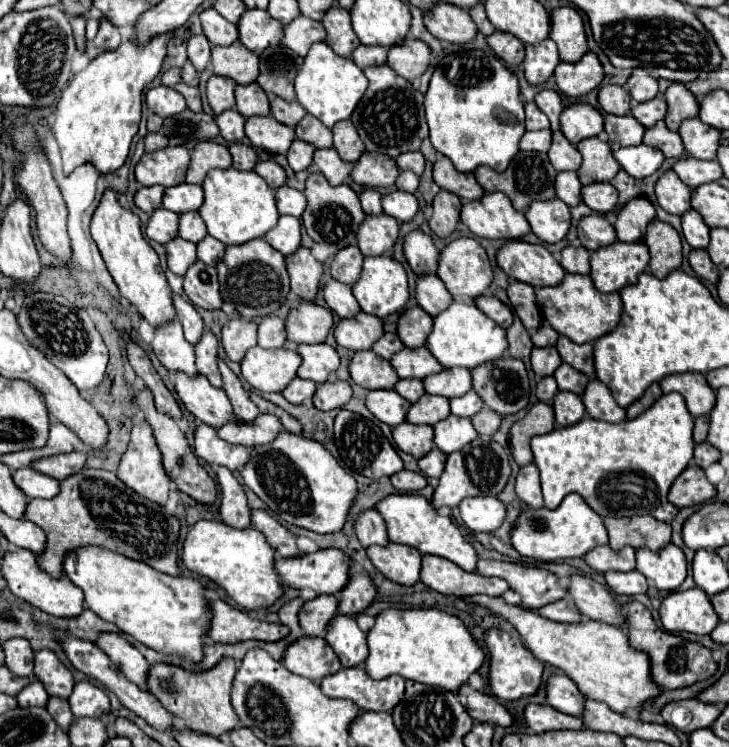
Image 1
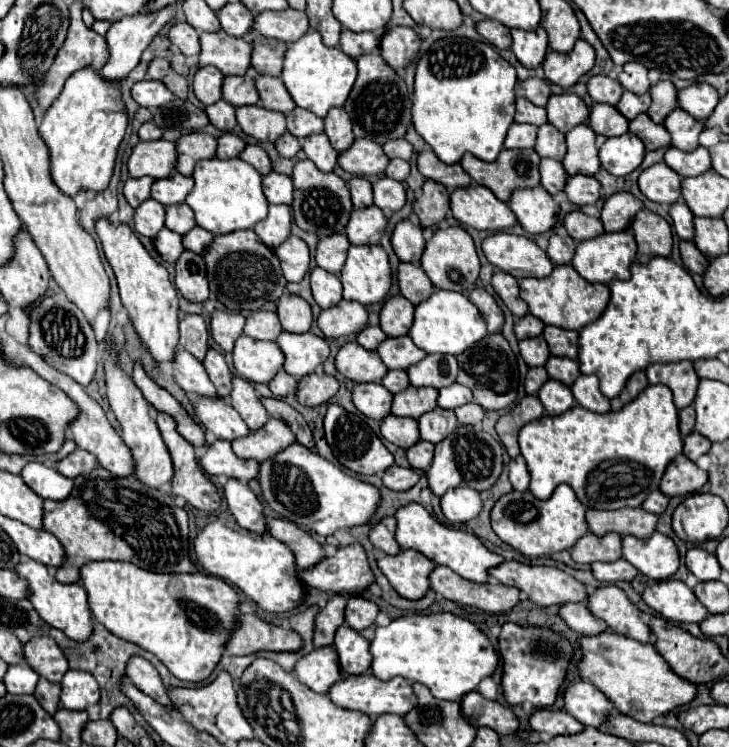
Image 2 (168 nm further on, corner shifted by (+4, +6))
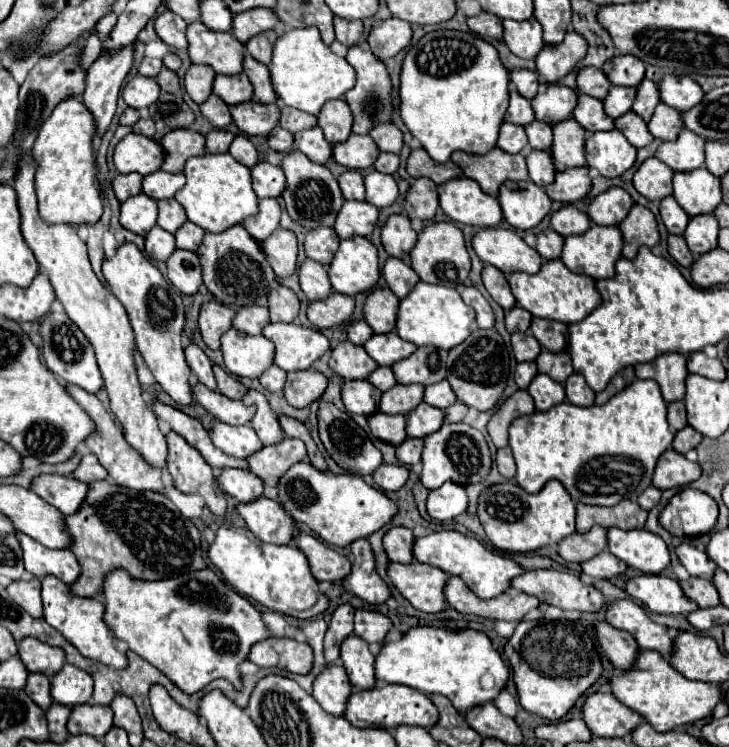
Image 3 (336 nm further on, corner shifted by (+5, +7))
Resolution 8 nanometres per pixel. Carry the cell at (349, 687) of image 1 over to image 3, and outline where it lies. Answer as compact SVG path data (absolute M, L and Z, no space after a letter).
M378 685L370 691L358 691L352 693L348 699L346 719L354 727L380 727L380 729L396 729L398 725L416 725L430 729L438 721L438 709L436 705L422 695L420 691L404 685Z

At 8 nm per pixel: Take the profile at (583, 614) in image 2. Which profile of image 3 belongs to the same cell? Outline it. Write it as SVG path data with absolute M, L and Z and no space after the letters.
M606 621L604 623L596 623L596 633L598 633L600 647L604 649L606 657L612 661L612 665L618 671L624 671L626 667L636 663L640 647L638 647L636 639L630 633L614 629Z

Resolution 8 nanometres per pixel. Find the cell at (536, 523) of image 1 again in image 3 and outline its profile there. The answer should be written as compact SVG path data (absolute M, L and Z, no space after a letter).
M514 481L488 485L478 495L478 519L488 539L496 549L508 553L526 553L560 543L564 537L576 531L574 517L576 503L570 499L568 491L560 485L560 481L550 481L536 495L528 495Z

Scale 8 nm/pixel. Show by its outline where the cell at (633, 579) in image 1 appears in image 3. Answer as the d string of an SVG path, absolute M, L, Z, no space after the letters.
M602 551L600 555L584 561L582 571L596 579L610 579L610 577L622 575L626 571L626 563L614 557L610 551Z

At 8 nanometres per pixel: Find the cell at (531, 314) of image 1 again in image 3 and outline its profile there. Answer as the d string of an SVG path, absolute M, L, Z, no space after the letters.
M484 265L484 269L482 269L482 283L484 283L486 291L490 293L490 297L504 311L508 311L508 309L512 309L516 305L516 299L514 299L512 291L510 291L510 285L506 281L506 275L500 269L496 269L492 265Z

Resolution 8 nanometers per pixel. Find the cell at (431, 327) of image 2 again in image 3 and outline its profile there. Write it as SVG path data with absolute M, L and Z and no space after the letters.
M418 281L414 289L400 299L398 315L396 315L396 333L414 345L434 345L438 349L452 349L460 345L474 325L476 313L472 307L468 307L460 293L454 287L444 285L428 285Z

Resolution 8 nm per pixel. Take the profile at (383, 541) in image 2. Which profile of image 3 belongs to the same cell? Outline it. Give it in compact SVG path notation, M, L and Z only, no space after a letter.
M394 527L384 535L384 549L390 557L390 561L396 563L412 563L412 541L414 533L406 527Z

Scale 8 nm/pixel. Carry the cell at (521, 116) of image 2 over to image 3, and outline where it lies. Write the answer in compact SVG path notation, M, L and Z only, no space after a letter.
M510 87L510 105L508 105L508 111L504 115L504 121L510 121L514 125L528 125L534 121L530 101L520 97L520 93L514 87Z

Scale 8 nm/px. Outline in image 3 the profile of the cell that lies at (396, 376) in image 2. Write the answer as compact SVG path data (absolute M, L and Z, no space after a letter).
M378 367L376 371L372 371L372 373L368 375L368 381L370 381L376 389L380 389L380 391L386 391L386 389L390 389L390 387L396 385L396 379L394 379L394 373L392 373L390 367Z

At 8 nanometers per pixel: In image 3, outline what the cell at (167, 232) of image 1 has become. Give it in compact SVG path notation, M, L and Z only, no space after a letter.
M138 193L120 205L120 225L136 235L146 235L156 225L156 217L156 201L150 201L144 193Z

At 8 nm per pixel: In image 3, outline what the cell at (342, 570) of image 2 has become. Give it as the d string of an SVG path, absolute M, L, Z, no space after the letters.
M358 539L350 545L350 553L352 553L352 573L348 575L348 579L342 581L342 585L358 595L360 599L368 601L368 603L386 603L386 599L392 597L390 587L382 581L382 577L376 573L376 559L374 559L374 551L368 543L368 539Z

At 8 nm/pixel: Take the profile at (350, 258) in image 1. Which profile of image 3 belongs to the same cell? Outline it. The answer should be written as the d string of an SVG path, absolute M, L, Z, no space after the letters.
M320 227L320 229L312 229L308 231L306 239L304 239L304 251L310 259L328 265L338 249L340 237L336 237L336 231L332 227Z

